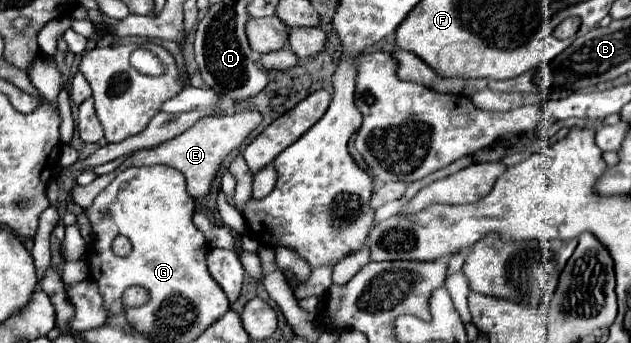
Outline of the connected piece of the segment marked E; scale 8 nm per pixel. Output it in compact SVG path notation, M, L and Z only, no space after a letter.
M243 111L243 113L233 113L233 115L211 115L211 117L203 117L199 119L191 129L187 129L185 133L177 135L175 139L169 139L167 143L161 143L153 149L143 149L143 151L135 151L131 153L115 171L107 173L107 175L101 175L97 177L93 183L89 183L87 187L81 187L81 185L75 185L73 187L73 199L77 205L81 205L83 209L87 209L93 199L121 173L125 171L127 167L141 167L141 165L169 165L169 167L175 167L179 169L185 179L187 179L187 191L191 197L195 199L203 199L209 189L211 189L211 181L221 165L221 161L233 151L237 149L245 137L261 123L261 113L259 111Z

